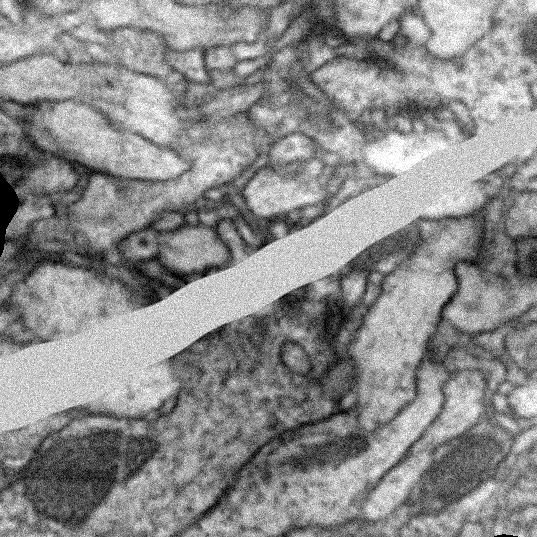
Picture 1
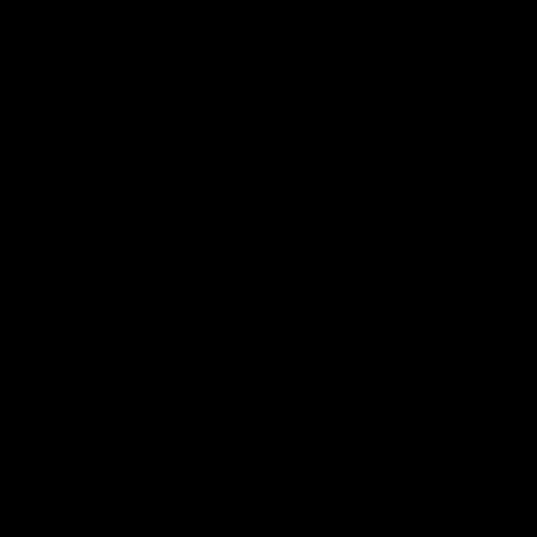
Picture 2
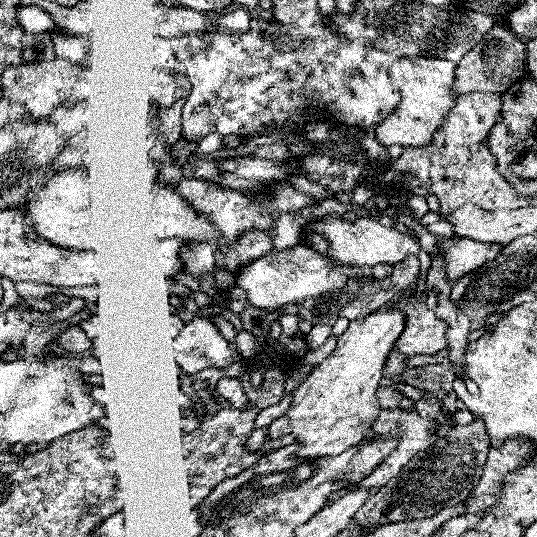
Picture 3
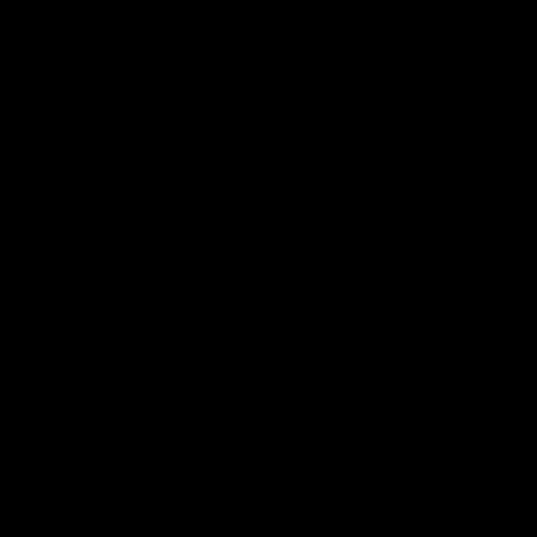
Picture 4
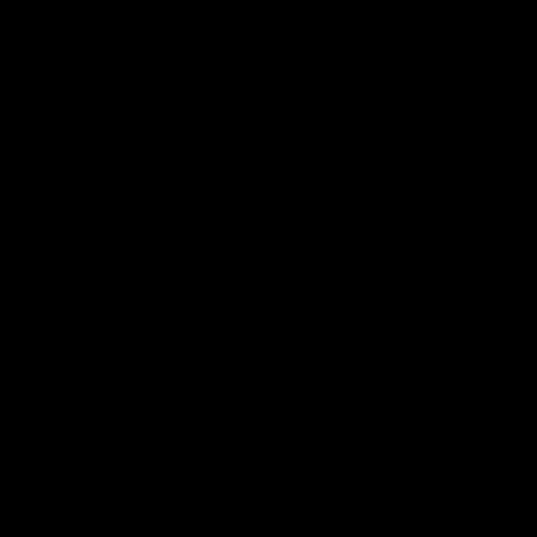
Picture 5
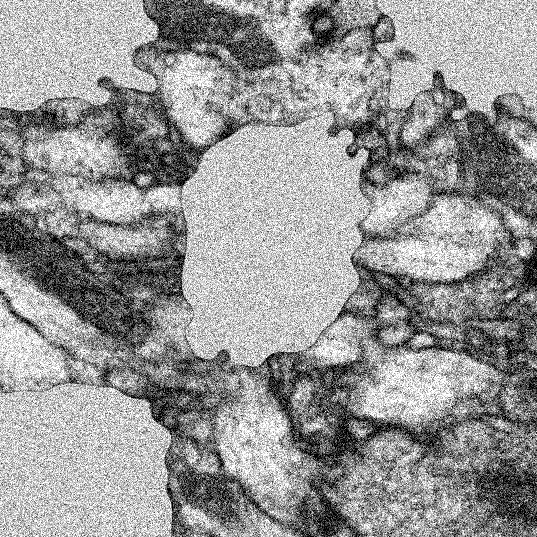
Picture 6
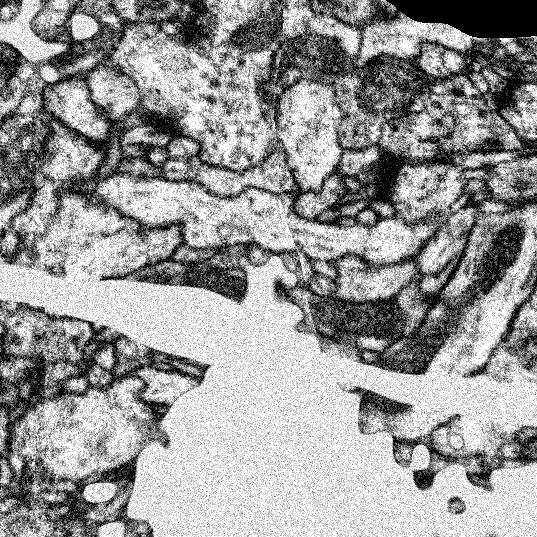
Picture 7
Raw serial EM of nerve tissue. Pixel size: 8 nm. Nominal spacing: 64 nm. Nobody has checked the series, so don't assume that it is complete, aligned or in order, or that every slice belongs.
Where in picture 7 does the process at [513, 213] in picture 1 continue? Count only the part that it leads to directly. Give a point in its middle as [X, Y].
[356, 283]

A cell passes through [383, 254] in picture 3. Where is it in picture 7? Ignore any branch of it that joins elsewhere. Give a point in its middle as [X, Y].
[270, 223]

